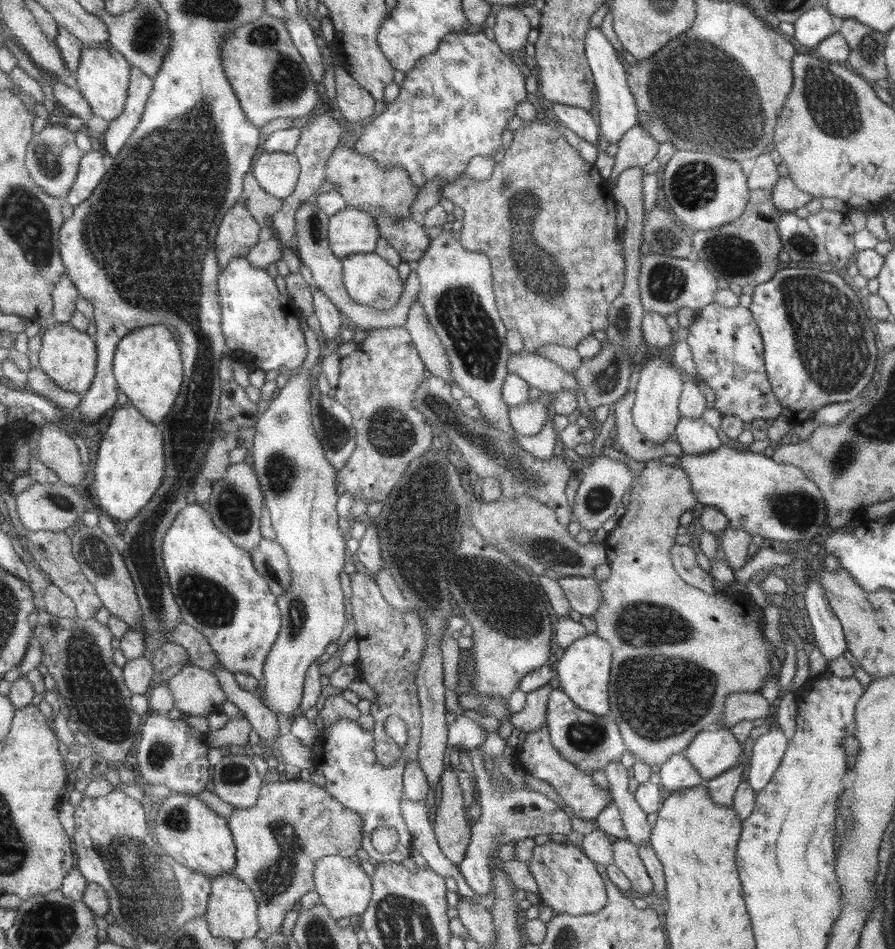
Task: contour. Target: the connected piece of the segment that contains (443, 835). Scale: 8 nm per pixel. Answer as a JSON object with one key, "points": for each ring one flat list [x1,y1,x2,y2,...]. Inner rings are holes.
{"points":[[448,762,440,781,441,803,432,813,432,826,444,856,457,866,465,857,471,839,471,824,464,817,464,799,458,776]]}

